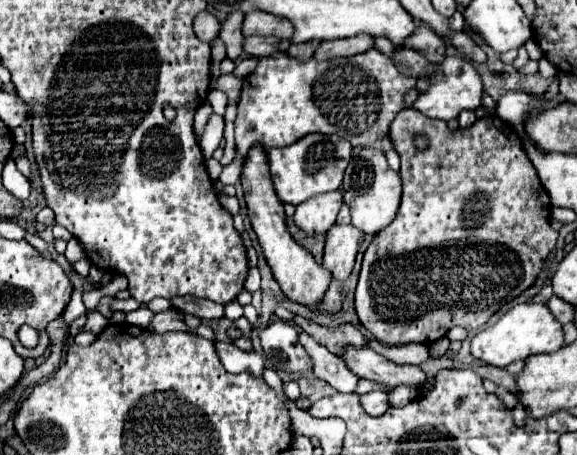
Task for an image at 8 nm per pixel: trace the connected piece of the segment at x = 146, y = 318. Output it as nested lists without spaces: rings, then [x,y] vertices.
[[[142,306],[142,308],[138,308],[138,310],[130,312],[130,314],[126,314],[126,322],[136,324],[136,326],[142,326],[142,328],[148,328],[148,324],[152,322],[152,316],[154,316],[152,310],[146,308],[146,306]]]

